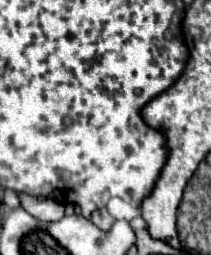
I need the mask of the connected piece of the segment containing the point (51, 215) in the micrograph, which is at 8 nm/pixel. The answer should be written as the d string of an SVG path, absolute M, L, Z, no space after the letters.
M25 192L17 194L21 200L21 206L35 218L43 220L43 222L57 222L63 218L63 204L55 202L55 200L39 200L35 196L29 196Z

